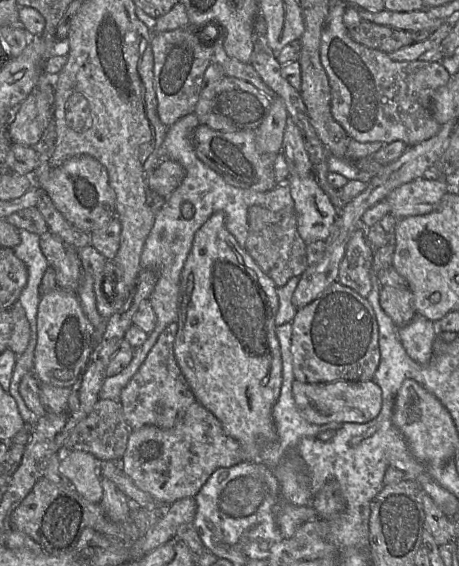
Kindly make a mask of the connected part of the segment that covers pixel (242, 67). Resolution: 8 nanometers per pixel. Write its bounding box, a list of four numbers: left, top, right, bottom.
[199,26,276,101]

